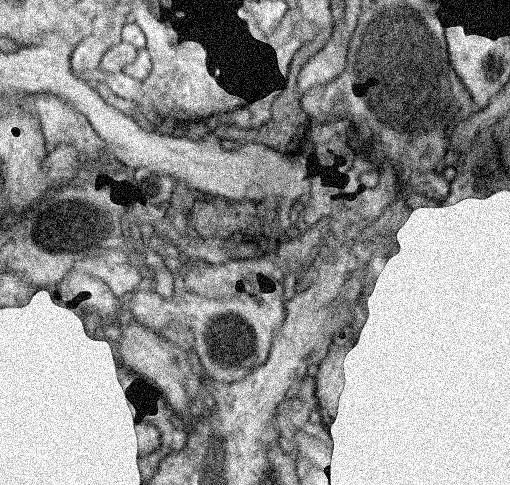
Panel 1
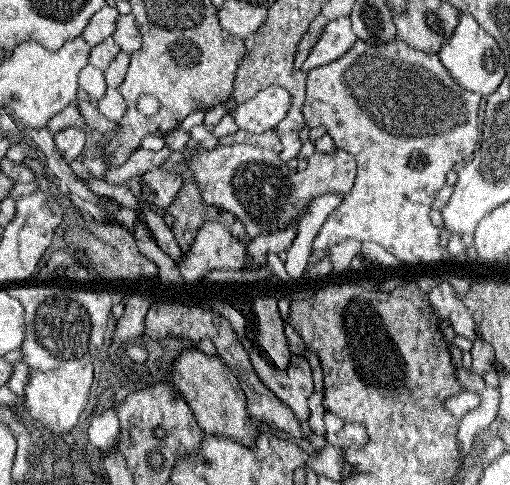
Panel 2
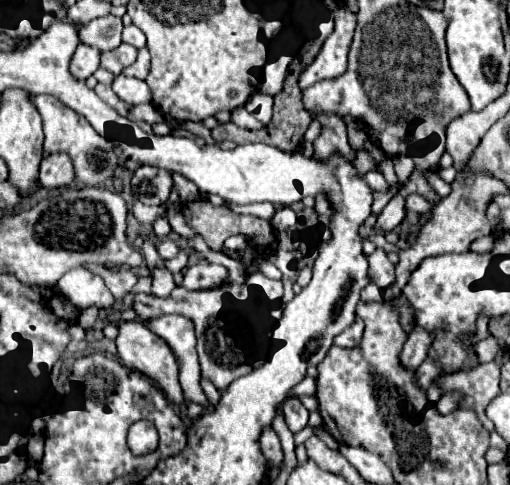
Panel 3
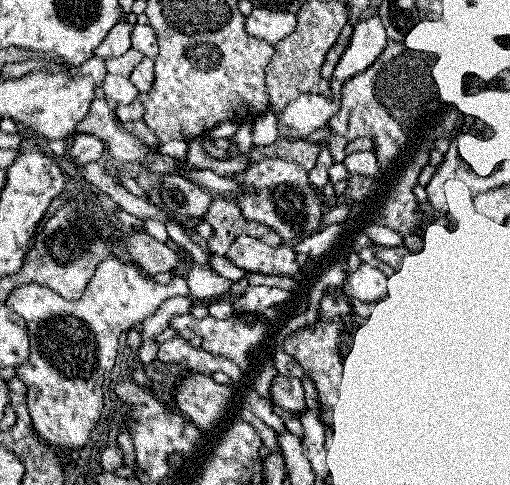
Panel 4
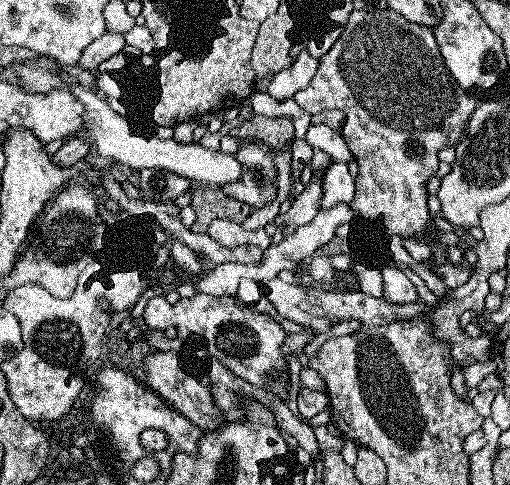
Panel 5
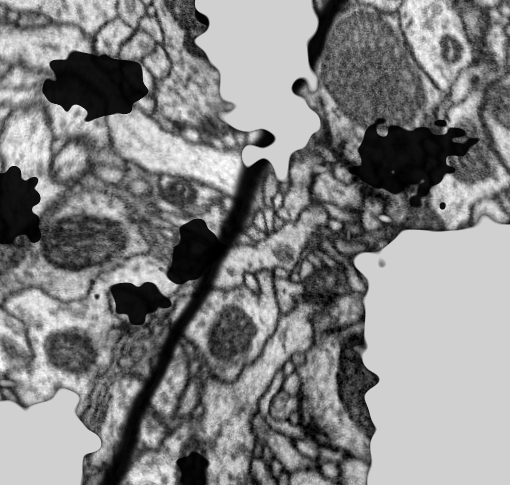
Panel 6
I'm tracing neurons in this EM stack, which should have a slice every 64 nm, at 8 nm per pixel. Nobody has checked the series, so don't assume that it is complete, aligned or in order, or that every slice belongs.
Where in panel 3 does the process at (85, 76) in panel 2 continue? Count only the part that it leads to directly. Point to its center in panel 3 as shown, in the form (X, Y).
(135, 91)

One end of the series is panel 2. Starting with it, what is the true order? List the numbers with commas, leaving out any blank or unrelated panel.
2, 4, 5, 6, 1, 3

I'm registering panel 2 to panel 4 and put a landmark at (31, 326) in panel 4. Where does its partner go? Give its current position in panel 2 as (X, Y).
(26, 312)

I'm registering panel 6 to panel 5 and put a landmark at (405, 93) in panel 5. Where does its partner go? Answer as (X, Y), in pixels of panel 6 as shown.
(383, 91)

